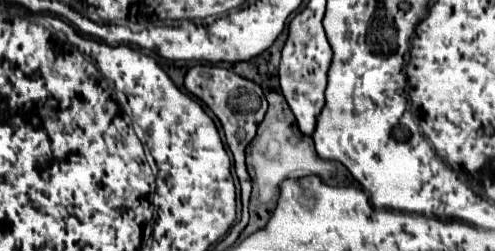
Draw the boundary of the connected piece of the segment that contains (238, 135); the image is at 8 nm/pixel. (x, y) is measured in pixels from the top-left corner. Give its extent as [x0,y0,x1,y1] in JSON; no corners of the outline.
[185,65,267,201]

